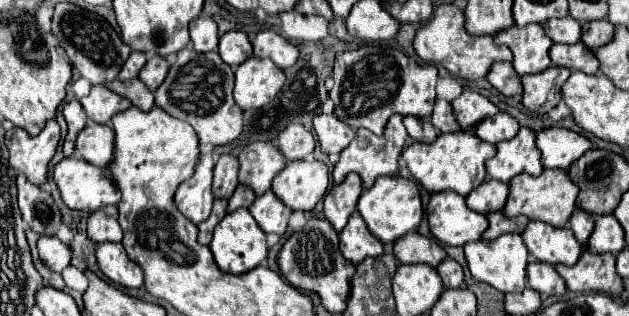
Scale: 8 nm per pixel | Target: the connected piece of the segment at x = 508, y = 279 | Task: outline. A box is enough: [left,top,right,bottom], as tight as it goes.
[465,234,529,294]

